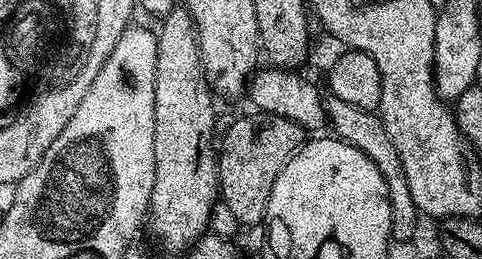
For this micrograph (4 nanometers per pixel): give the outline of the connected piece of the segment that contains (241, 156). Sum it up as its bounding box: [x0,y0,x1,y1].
[216,111,304,226]

